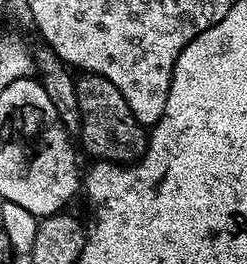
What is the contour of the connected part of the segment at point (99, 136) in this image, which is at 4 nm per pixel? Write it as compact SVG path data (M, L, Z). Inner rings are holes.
M87 73L76 78L75 88L77 89L77 109L79 110L77 135L78 138L83 138L84 145L95 154L94 158L105 163L121 163L124 165L131 165L138 161L147 151L149 135L143 124L137 121L133 109L129 109L125 97L121 97L117 85L113 85L113 81L109 81L105 77Z

